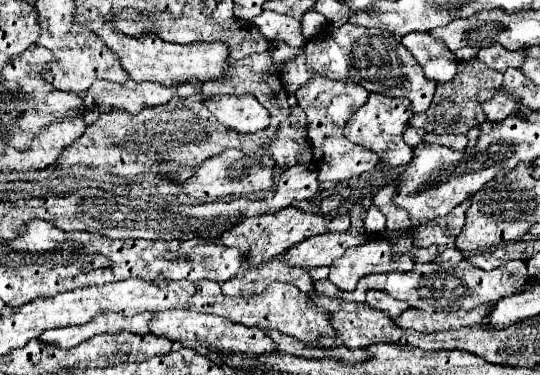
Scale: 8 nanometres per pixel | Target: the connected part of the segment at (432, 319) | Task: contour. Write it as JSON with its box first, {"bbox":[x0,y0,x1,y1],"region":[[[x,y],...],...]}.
{"bbox":[392,305,490,333],"region":[[[480,305],[480,309],[472,309],[472,311],[426,313],[426,311],[408,307],[402,315],[392,317],[392,321],[404,329],[432,333],[432,331],[440,331],[440,329],[460,329],[460,327],[468,327],[468,325],[480,325],[482,319],[488,315],[488,309],[490,309],[490,305]]]}

